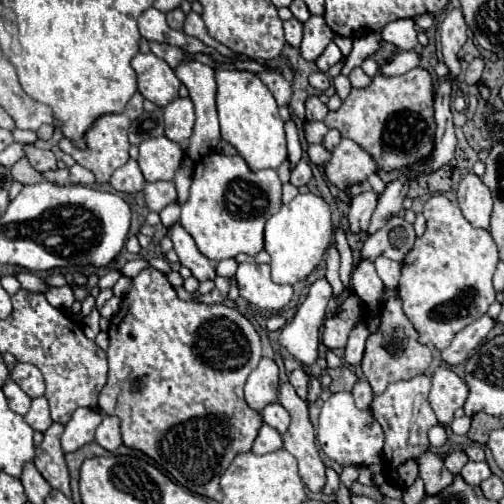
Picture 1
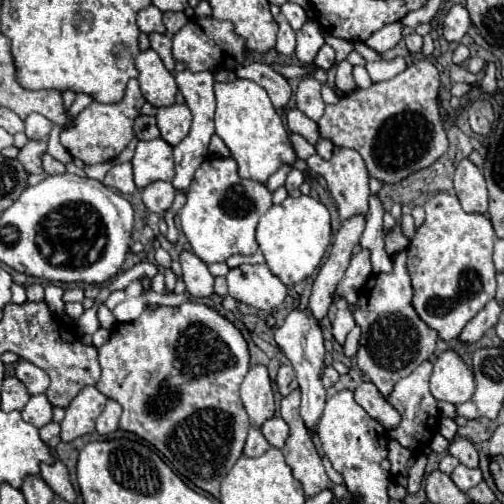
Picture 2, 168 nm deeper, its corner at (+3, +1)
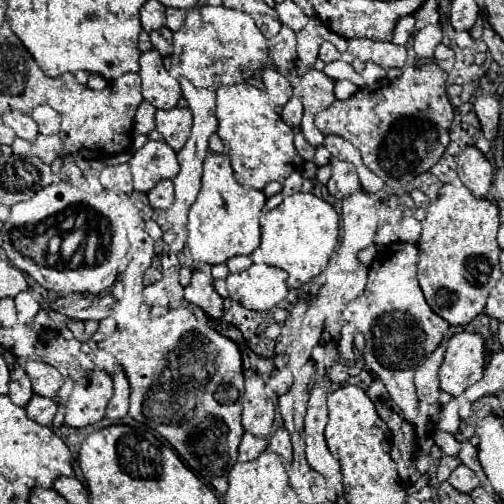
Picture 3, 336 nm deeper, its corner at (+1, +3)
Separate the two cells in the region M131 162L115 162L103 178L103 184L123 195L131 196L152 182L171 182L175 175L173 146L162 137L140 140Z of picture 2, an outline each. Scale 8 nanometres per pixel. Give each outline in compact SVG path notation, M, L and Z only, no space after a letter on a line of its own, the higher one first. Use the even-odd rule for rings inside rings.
M162 137L149 141L140 140L137 144L131 161L137 190L159 180L171 182L175 175L173 146Z
M115 162L115 165L103 178L103 184L117 192L121 192L123 195L131 196L132 193L135 193L137 188L136 184L134 184L131 162Z

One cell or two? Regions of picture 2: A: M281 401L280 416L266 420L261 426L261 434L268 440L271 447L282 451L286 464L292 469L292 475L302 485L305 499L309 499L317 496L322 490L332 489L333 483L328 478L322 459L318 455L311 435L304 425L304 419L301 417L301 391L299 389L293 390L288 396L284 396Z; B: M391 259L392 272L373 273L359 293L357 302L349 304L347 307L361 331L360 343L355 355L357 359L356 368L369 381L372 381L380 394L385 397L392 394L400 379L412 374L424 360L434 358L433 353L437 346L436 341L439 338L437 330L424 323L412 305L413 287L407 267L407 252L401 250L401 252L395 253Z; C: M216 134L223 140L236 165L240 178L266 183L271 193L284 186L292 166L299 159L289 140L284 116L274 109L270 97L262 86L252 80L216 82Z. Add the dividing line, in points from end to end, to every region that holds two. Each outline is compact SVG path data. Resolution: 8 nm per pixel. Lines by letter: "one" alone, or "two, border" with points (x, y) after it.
A: two, border (280, 415), (288, 427), (287, 438), (281, 450)
B: one
C: two, border (291, 166), (288, 163), (284, 163), (267, 178), (266, 182)

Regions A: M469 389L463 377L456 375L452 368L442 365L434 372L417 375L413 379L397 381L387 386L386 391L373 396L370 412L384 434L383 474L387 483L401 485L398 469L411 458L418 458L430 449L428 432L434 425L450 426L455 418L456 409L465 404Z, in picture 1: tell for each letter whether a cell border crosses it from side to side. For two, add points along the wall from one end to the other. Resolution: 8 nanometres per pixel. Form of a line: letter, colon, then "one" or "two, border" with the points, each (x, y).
A: two, border (430, 375), (427, 401), (438, 423)

